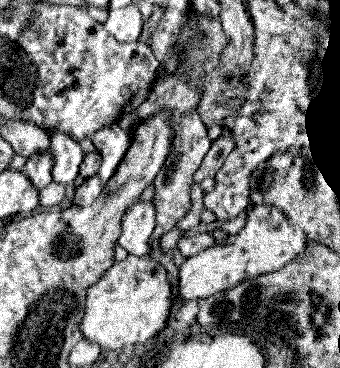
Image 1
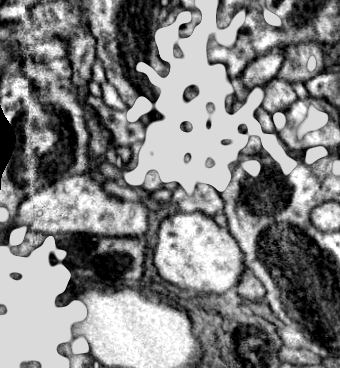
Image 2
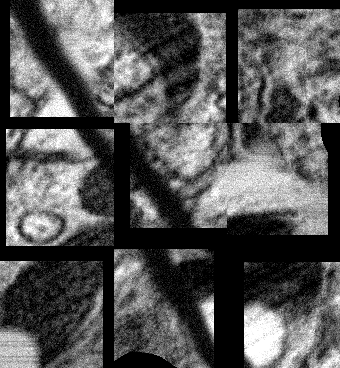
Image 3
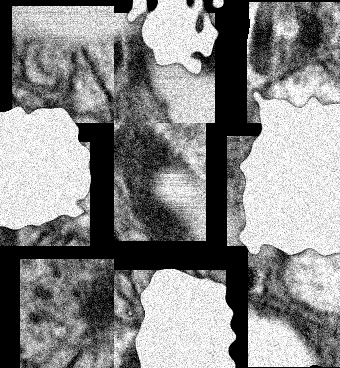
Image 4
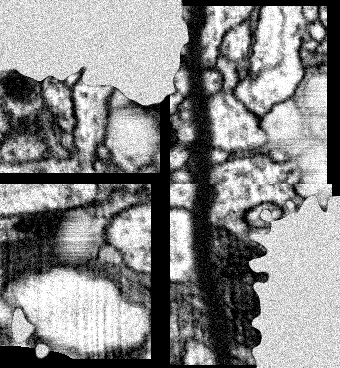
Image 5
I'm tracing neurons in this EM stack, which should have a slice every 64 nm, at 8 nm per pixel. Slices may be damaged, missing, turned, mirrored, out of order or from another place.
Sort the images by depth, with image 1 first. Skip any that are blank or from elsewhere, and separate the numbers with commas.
1, 4, 2, 3, 5

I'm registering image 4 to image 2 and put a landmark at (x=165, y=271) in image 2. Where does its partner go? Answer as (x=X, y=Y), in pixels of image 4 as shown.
(x=287, y=288)

